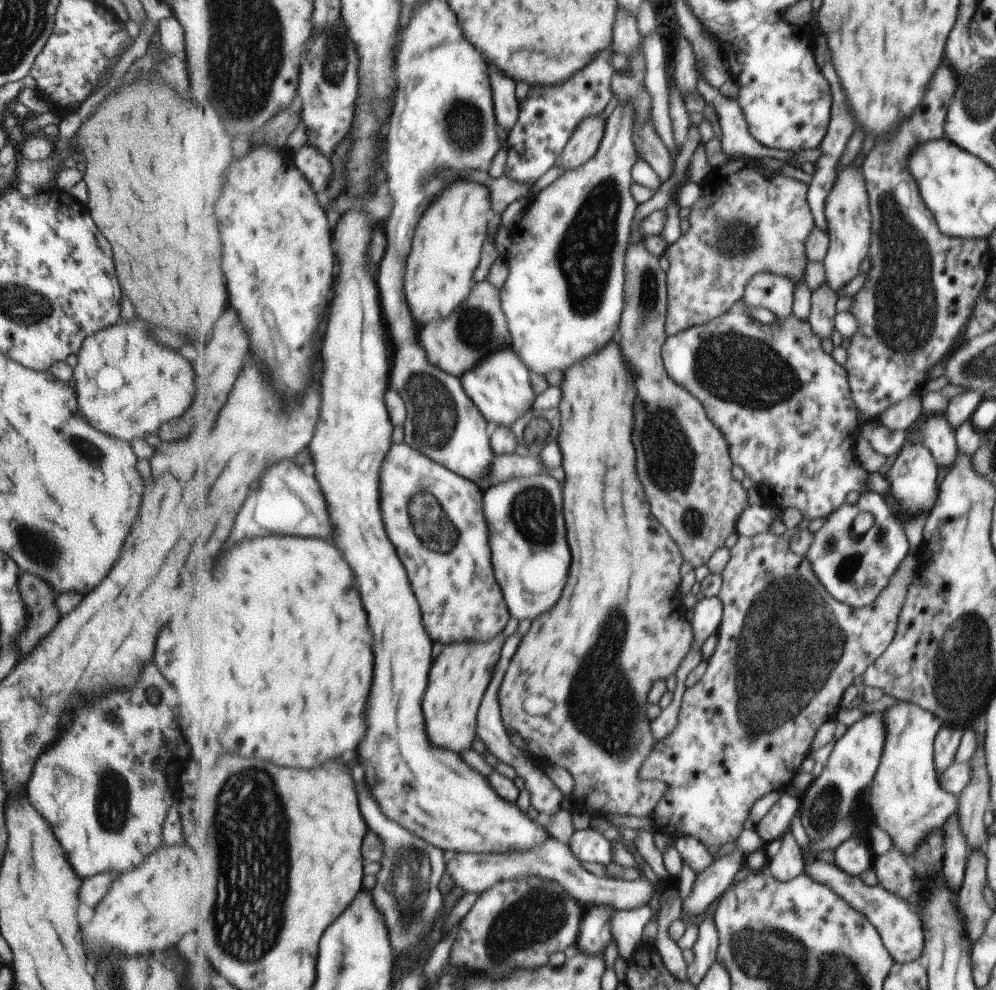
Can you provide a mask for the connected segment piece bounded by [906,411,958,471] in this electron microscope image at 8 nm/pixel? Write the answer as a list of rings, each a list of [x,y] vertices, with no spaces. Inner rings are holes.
[[[943,411],[919,417],[914,422],[914,427],[908,430],[906,442],[921,443],[927,447],[936,461],[936,466],[943,466],[945,471],[952,465],[958,451],[954,430]]]

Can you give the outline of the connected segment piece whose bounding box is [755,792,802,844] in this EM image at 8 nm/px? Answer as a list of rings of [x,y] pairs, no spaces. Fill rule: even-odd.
[[[782,792],[780,799],[755,827],[764,844],[781,840],[799,810],[802,810],[801,799],[793,793]]]

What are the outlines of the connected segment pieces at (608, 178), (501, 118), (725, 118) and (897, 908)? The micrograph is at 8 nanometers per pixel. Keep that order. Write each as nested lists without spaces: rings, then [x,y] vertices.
[[[631,101],[618,103],[608,116],[606,122],[606,133],[604,134],[598,153],[581,165],[579,168],[566,171],[548,187],[535,194],[520,221],[517,221],[511,228],[512,245],[508,250],[506,261],[509,266],[509,273],[504,285],[500,289],[502,296],[503,312],[508,320],[509,330],[512,332],[512,347],[521,355],[521,358],[528,364],[533,373],[547,375],[551,371],[563,371],[572,364],[581,362],[583,358],[595,354],[599,348],[603,348],[611,339],[615,338],[620,327],[625,308],[625,281],[626,281],[626,252],[628,249],[629,236],[633,228],[633,218],[637,212],[637,202],[631,194],[631,183],[634,182],[631,171],[639,161],[640,154],[634,142],[634,125],[636,124],[636,108]]]
[[[495,64],[489,66],[493,76],[493,102],[499,110],[498,122],[501,132],[510,134],[512,128],[518,123],[519,100],[515,94],[515,82],[507,74],[503,74]]]
[[[703,77],[698,80],[698,93],[716,113],[722,130],[722,149],[728,156],[744,156],[753,159],[766,157],[784,161],[792,156],[793,152],[766,147],[753,138],[748,127],[744,110],[733,97],[721,94],[720,90],[711,86]]]
[[[821,857],[807,863],[804,872],[811,875],[817,882],[828,886],[835,894],[849,902],[853,908],[857,908],[861,914],[865,914],[869,924],[879,932],[883,946],[895,962],[920,961],[925,936],[919,918],[915,916],[915,912],[911,910],[911,906],[905,900],[899,900],[897,896],[885,892],[883,887],[867,888],[861,882],[861,877],[852,877],[839,870],[837,865],[829,863]]]

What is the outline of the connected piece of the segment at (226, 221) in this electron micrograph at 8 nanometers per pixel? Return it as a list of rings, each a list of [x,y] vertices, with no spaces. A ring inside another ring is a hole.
[[[267,144],[255,146],[243,158],[233,160],[233,164],[229,166],[229,172],[227,172],[227,182],[225,182],[221,200],[217,204],[217,214],[219,214],[219,220],[221,220],[221,238],[225,240],[225,276],[229,280],[231,306],[235,306],[237,312],[241,312],[241,320],[245,320],[245,324],[249,324],[249,334],[253,336],[253,348],[257,350],[257,356],[261,356],[261,360],[265,360],[265,368],[269,368],[269,372],[273,372],[273,378],[277,380],[277,388],[281,388],[281,392],[293,396],[293,394],[301,392],[309,382],[313,356],[315,356],[313,338],[315,338],[315,334],[317,334],[317,330],[323,322],[323,312],[331,302],[331,282],[335,278],[335,266],[337,266],[335,264],[335,252],[331,248],[333,246],[333,226],[327,220],[327,212],[319,204],[319,198],[317,198],[315,190],[311,188],[311,184],[307,182],[307,178],[277,148],[267,146]]]

